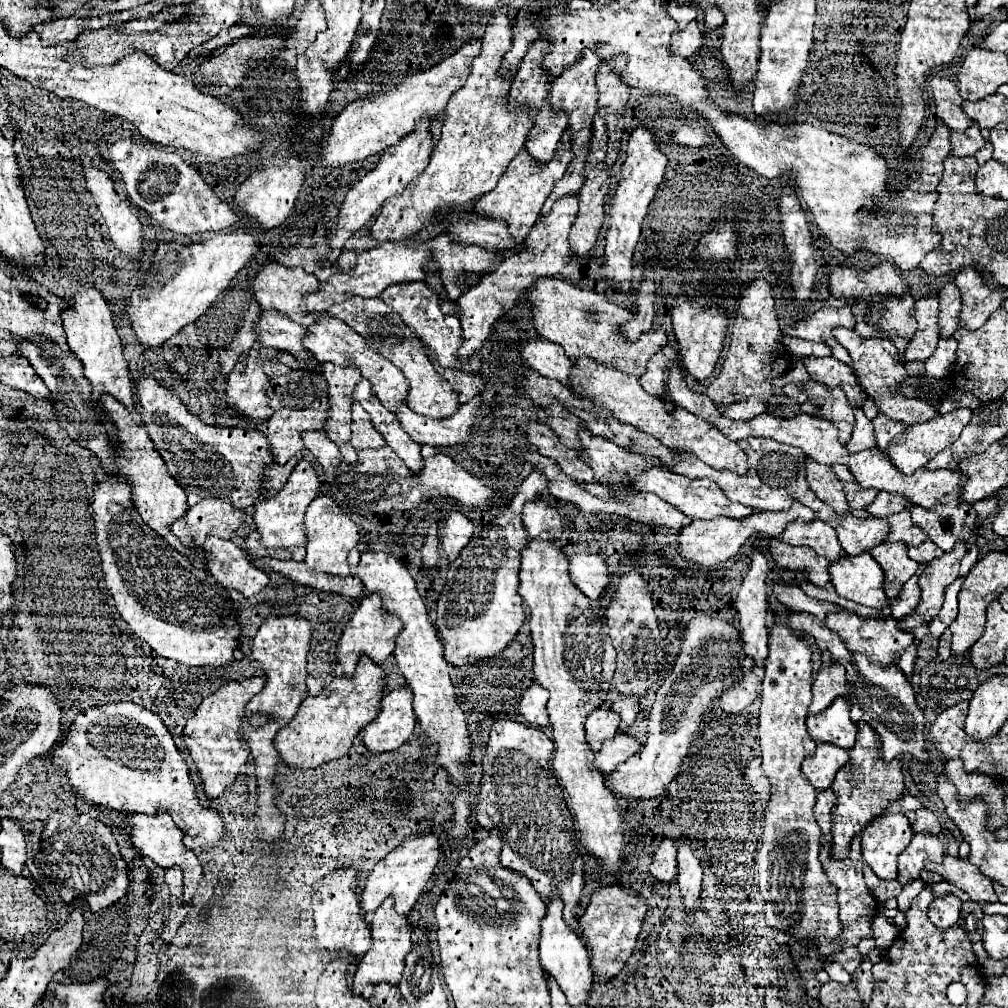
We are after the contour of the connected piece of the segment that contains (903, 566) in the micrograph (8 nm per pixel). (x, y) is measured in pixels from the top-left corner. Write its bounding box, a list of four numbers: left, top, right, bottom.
[870,543,918,601]

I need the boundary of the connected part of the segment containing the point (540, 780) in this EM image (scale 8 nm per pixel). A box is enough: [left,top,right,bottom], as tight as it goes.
[474,719,590,940]

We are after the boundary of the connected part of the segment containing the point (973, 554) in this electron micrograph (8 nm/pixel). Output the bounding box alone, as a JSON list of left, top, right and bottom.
[960,547,978,577]

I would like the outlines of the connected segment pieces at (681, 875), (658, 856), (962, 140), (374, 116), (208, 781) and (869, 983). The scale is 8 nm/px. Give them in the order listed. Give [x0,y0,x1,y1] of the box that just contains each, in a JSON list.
[[678,839,702,913],[650,839,676,883],[950,123,986,157],[318,39,480,167],[184,675,270,797],[856,959,874,1003]]

